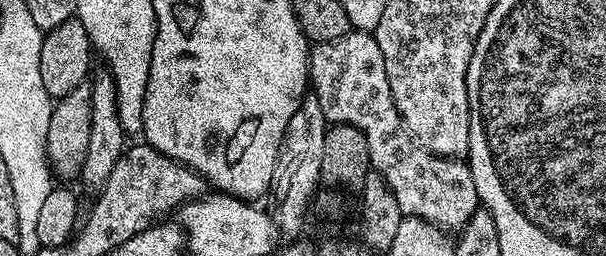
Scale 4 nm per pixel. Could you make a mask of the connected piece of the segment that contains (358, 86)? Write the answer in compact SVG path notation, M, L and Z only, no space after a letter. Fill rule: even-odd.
M350 30L347 35L343 38L339 38L335 42L313 44L309 54L309 82L311 85L311 92L317 96L323 114L325 115L325 119L327 119L330 125L350 124L359 130L363 130L363 134L367 138L367 146L369 147L369 162L372 171L378 172L379 175L386 180L387 186L394 192L394 196L398 199L401 211L405 216L414 216L420 220L425 220L428 224L432 224L442 230L450 230L449 228L460 230L465 227L465 224L471 218L471 214L475 214L479 207L475 182L473 181L473 175L471 174L468 163L461 158L437 156L435 153L429 152L427 149L420 147L412 136L403 131L401 115L397 112L397 107L393 101L393 95L391 94L391 82L387 82L387 66L383 62L383 50L379 50L379 42L377 41L376 35L360 30Z

